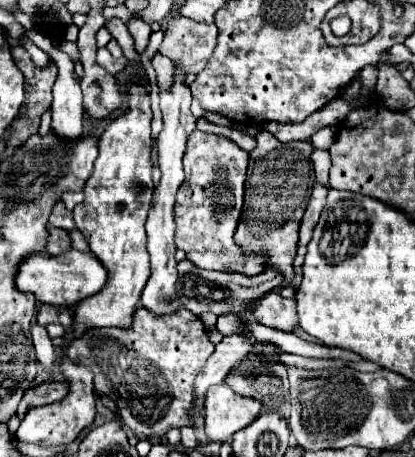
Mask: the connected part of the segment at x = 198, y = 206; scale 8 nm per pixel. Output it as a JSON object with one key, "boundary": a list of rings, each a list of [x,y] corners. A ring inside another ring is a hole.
{"boundary":[[[194,130],[188,136],[184,152],[186,180],[178,188],[174,216],[176,216],[176,246],[186,252],[186,258],[206,270],[228,270],[244,276],[264,272],[264,258],[246,258],[232,242],[244,196],[244,180],[248,168],[248,152],[238,148],[232,140],[216,134]]]}

